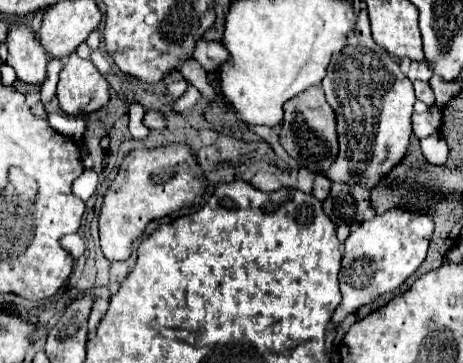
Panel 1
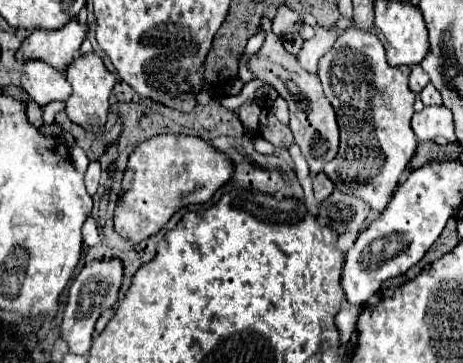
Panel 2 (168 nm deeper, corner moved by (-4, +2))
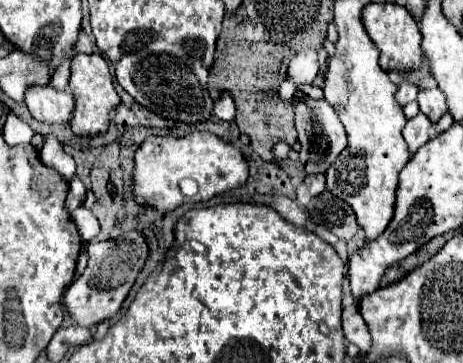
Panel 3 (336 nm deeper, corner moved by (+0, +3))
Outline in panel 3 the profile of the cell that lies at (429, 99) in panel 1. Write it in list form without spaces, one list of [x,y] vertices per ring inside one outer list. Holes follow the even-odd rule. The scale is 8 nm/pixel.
[[[422,89],[418,93],[418,105],[420,111],[432,121],[438,121],[446,113],[446,99],[440,89]]]

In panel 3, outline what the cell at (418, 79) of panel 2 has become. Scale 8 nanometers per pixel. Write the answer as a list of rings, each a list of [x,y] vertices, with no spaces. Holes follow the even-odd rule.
[[[402,81],[402,85],[396,91],[396,101],[400,101],[400,105],[406,105],[410,101],[416,101],[416,95],[418,95],[418,87],[414,83]]]

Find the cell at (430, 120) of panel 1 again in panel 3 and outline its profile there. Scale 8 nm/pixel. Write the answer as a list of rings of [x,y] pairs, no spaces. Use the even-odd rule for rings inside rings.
[[[418,113],[416,117],[408,119],[402,135],[404,135],[410,151],[418,151],[422,145],[426,145],[430,141],[432,127],[434,127],[434,123],[428,121],[428,117],[424,117],[424,113]]]

